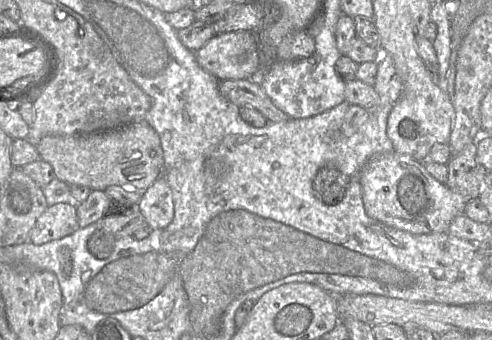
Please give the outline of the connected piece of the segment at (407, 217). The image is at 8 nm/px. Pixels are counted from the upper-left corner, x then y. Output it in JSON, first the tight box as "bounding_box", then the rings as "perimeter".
{"bounding_box":[358,151,467,234],"perimeter":[[[396,151],[370,158],[358,178],[367,215],[388,226],[414,234],[447,232],[451,221],[464,214],[467,200],[432,177],[423,162]]]}

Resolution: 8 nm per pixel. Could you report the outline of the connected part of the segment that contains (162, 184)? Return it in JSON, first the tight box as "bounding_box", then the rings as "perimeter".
{"bounding_box":[137,176,174,229],"perimeter":[[[162,176],[141,193],[137,206],[150,229],[162,229],[170,224],[174,204],[171,189]]]}

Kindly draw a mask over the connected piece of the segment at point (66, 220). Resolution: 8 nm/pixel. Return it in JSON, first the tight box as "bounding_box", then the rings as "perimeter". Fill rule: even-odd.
{"bounding_box":[28,203,78,245],"perimeter":[[[58,203],[48,206],[37,218],[29,233],[28,241],[35,245],[42,245],[68,236],[78,229],[76,205]]]}

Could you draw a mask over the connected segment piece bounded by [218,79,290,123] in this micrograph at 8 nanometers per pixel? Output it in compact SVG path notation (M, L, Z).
M257 79L223 80L218 85L220 93L238 107L249 106L259 111L268 122L290 119L276 108Z

